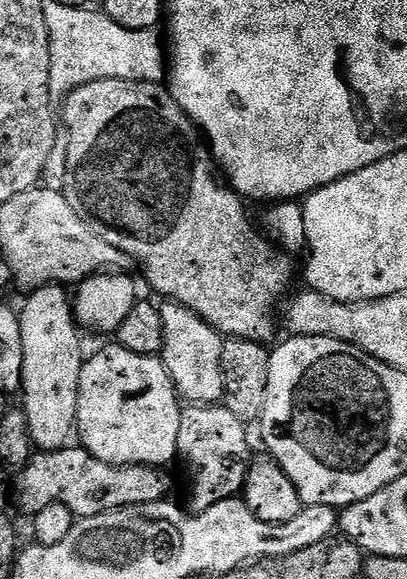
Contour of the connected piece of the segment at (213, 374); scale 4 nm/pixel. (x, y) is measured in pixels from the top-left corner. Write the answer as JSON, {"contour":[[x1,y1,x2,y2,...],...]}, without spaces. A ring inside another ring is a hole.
{"contour":[[167,301,159,310,165,327,165,343,161,359,175,384,175,391,184,402,192,405,214,405,222,402,225,379,221,371,221,351,224,336,189,307,176,301]]}

